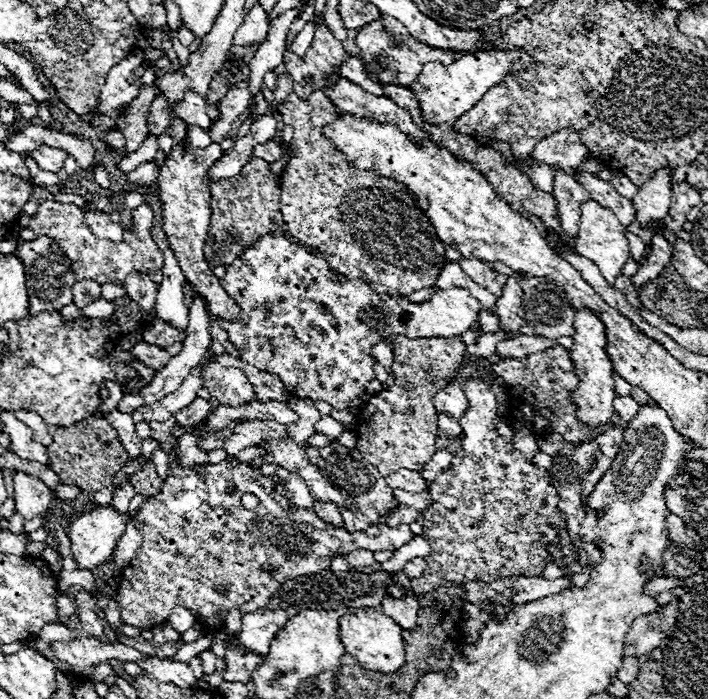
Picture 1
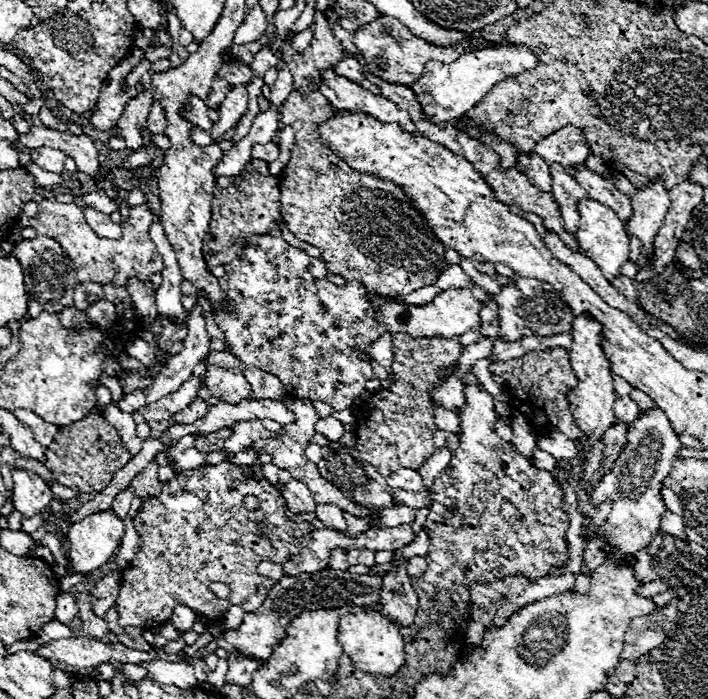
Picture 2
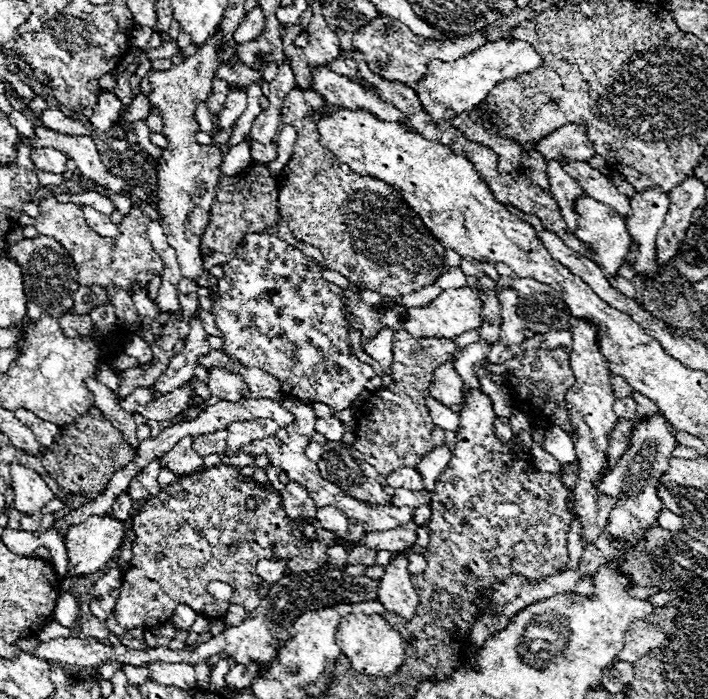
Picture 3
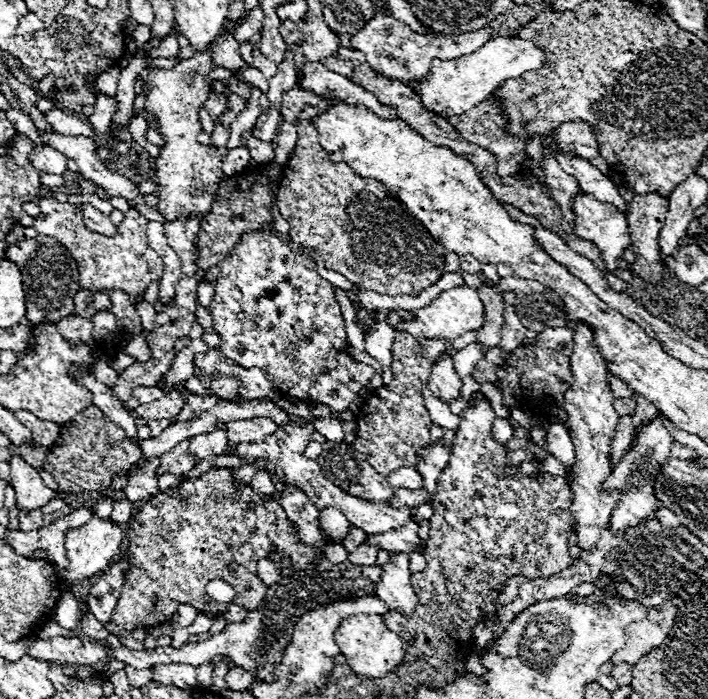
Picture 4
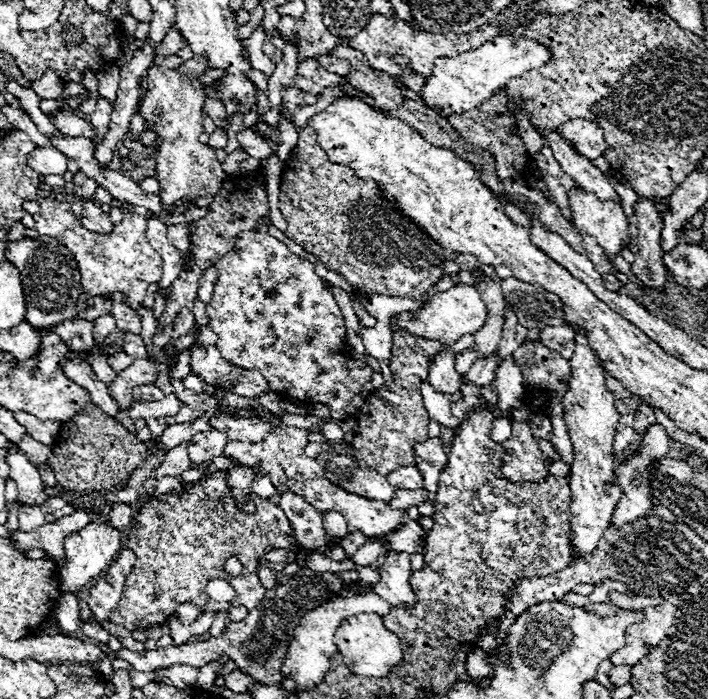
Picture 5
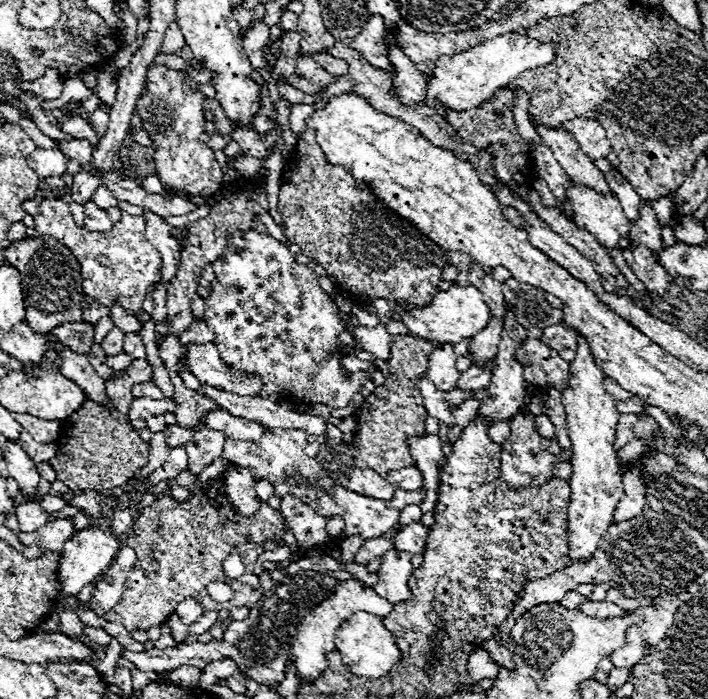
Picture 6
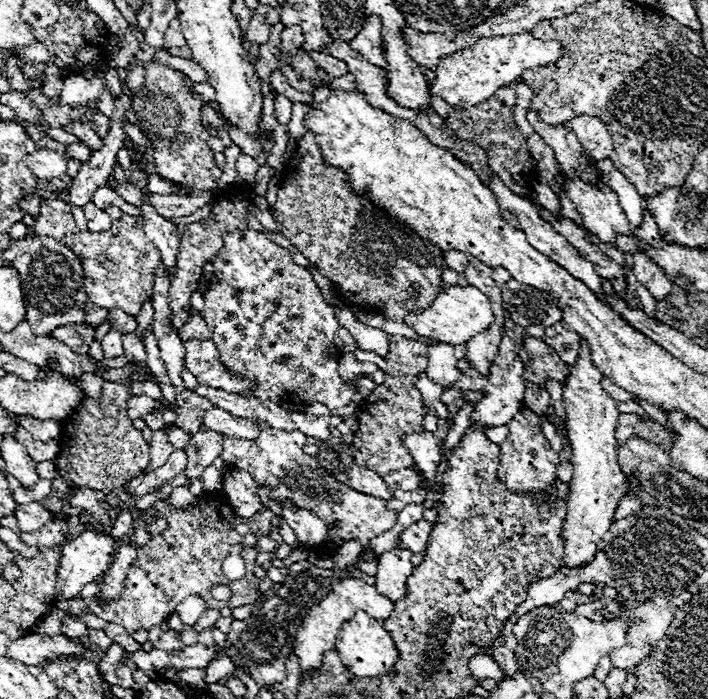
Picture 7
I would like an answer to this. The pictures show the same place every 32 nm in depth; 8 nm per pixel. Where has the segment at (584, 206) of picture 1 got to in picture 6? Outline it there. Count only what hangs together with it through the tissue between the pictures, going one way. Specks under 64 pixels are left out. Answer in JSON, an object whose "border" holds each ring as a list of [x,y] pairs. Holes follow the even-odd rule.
{"border":[[[572,182],[566,196],[572,202],[578,228],[594,234],[602,246],[618,248],[618,238],[628,236],[630,222],[614,194],[602,196],[584,184]]]}

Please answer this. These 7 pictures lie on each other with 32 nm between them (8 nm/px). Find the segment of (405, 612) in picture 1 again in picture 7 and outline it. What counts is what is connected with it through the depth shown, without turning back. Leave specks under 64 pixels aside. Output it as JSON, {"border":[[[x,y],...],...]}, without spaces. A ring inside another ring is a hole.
{"border":[[[392,548],[378,556],[376,590],[384,596],[390,596],[394,602],[406,596],[406,578],[414,570],[410,558],[412,552],[406,548]]]}

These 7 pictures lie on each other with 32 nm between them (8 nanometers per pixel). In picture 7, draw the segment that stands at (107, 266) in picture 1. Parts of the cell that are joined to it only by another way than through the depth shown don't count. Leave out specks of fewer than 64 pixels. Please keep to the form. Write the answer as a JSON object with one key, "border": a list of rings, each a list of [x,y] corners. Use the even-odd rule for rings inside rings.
{"border":[[[42,200],[40,212],[34,216],[32,228],[36,234],[52,236],[54,240],[70,246],[70,250],[76,252],[86,268],[86,294],[96,306],[106,310],[120,308],[128,316],[138,316],[142,304],[152,296],[152,278],[156,266],[160,264],[160,252],[144,236],[144,220],[140,216],[122,214],[122,218],[114,220],[112,228],[106,232],[80,232],[72,220],[66,202]]]}

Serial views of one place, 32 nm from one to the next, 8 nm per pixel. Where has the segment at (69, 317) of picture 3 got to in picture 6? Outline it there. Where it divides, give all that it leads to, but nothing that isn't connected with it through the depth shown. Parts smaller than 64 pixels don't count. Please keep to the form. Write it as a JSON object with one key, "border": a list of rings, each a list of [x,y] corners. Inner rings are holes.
{"border":[[[90,322],[82,324],[62,324],[52,330],[52,334],[62,340],[72,352],[88,354],[90,346],[94,344],[94,326]]]}

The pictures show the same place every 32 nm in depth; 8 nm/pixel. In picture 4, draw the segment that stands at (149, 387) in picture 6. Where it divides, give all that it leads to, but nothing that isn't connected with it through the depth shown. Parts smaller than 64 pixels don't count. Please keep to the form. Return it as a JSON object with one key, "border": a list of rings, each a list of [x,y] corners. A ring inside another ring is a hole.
{"border":[[[138,386],[134,388],[130,400],[124,405],[127,411],[134,410],[139,404],[144,404],[144,402],[152,402],[156,400],[158,396],[164,396],[162,390],[158,390],[156,386]]]}

